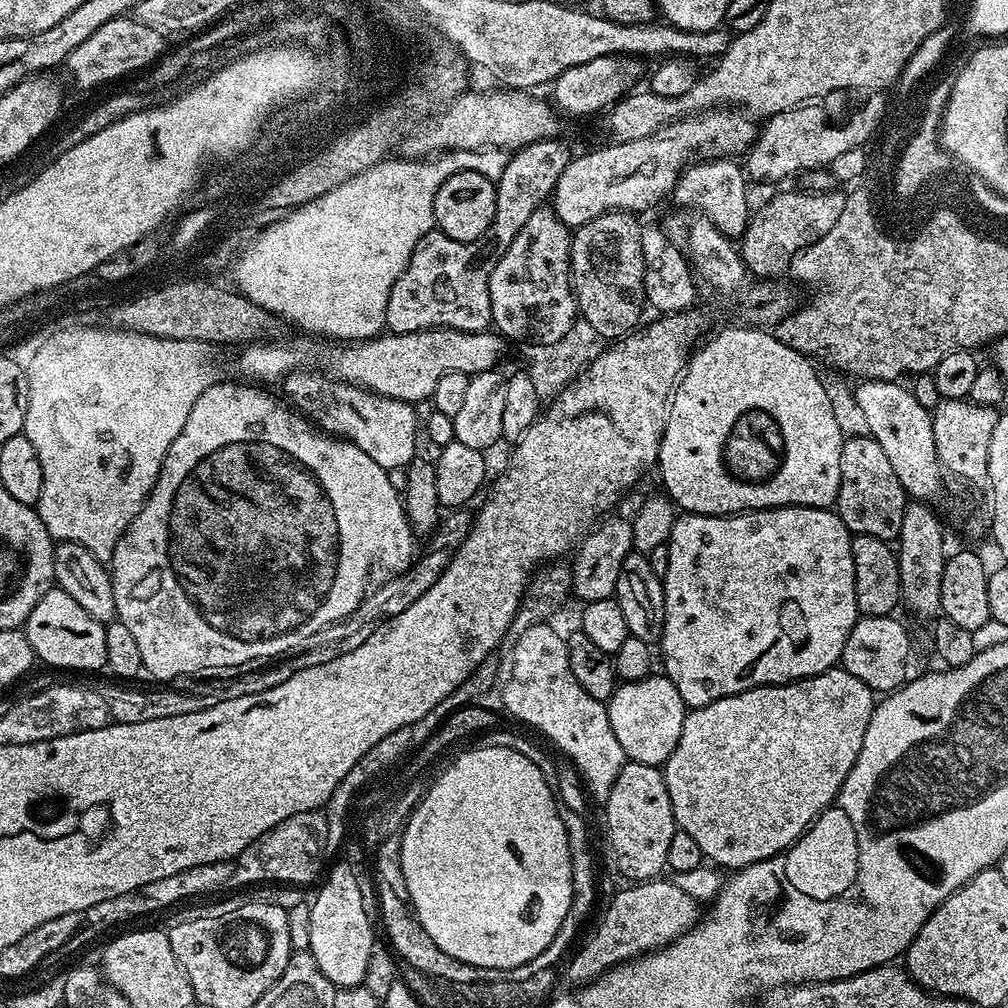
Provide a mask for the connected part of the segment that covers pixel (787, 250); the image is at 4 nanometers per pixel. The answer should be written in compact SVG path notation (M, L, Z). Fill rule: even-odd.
M795 190L796 192L780 192L772 196L760 209L751 213L748 225L744 227L743 236L739 237L738 247L740 257L744 259L744 267L749 273L760 276L756 278L780 278L787 273L792 259L799 252L804 251L834 222L844 209L845 193L840 190L831 192L809 192Z

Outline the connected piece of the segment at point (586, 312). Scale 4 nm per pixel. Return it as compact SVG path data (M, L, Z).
M607 212L598 218L594 218L590 222L586 222L581 228L572 232L572 249L570 250L570 258L572 259L572 292L576 295L576 307L582 320L589 324L600 337L605 341L615 342L628 335L641 323L640 315L646 309L646 301L644 298L644 259L642 258L642 246L640 245L640 229L641 221L631 212Z

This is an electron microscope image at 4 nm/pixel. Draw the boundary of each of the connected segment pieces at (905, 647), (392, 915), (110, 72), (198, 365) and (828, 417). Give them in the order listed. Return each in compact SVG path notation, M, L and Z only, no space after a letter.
M860 616L856 625L846 638L846 646L840 655L840 664L854 678L866 682L866 686L876 694L896 691L909 679L908 651L912 644L908 641L908 632L891 616Z
M376 870L373 871L372 878L374 886L378 890L382 926L393 947L390 948L402 962L404 960L403 963L407 967L422 970L423 973L446 978L447 981L452 982L482 981L488 983L490 981L509 980L505 971L490 970L489 968L472 966L466 962L459 962L458 958L452 958L444 950L440 950L430 934L427 934L426 930L422 930L421 923L416 920L409 902L409 891L406 884L400 884L400 888L396 888L396 880L384 880L384 872L377 872Z
M131 16L111 19L90 34L78 49L68 55L65 67L73 82L80 88L88 90L100 84L118 79L136 70L143 71L156 62L166 50L166 38L150 26L143 26Z
M103 326L104 328L68 328L65 332L56 332L29 360L26 360L28 373L28 405L22 435L30 438L34 451L38 454L38 462L42 462L42 494L34 506L36 513L42 518L46 530L53 541L69 540L78 546L84 546L94 554L94 558L105 562L111 561L114 546L118 546L118 538L134 522L138 510L148 501L154 482L162 470L164 456L170 450L174 438L182 434L182 426L186 426L186 414L198 402L200 395L211 384L217 383L216 364L212 361L213 349L202 340L163 340L141 332L126 332L122 328Z
M760 326L747 327L724 328L721 332L714 333L712 337L709 335L689 355L688 363L685 364L684 371L672 393L668 406L666 430L662 434L660 443L658 469L660 468L660 480L664 483L663 491L677 509L697 516L726 516L761 508L790 508L793 506L831 509L835 505L840 485L840 463L846 432L840 429L836 408L832 405L832 400L828 397L828 392L824 389L819 374L816 373L817 365L798 350L794 350L790 346L782 346L782 342L778 342L778 338L771 331Z

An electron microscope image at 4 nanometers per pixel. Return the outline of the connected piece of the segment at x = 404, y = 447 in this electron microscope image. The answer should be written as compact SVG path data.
M297 370L285 376L282 387L288 397L287 403L301 416L315 424L321 432L348 440L362 454L374 458L383 468L407 469L411 460L417 459L416 432L418 436L418 416L411 403L395 400L368 392L357 384L346 384L334 380L316 370Z

